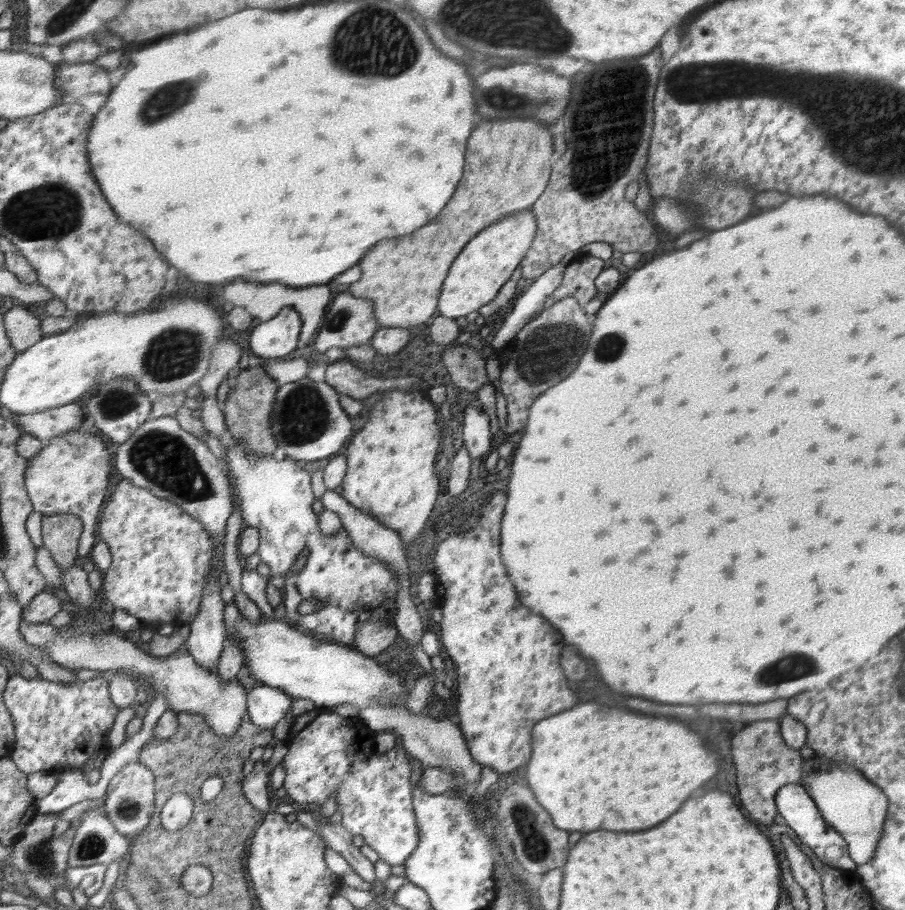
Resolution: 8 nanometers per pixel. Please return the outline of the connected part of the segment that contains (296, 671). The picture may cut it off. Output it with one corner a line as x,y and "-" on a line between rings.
234,602
228,603
224,610
224,627
227,634
235,632
241,638
241,648
244,651
244,666
248,668
254,682
258,685
275,687
296,699
308,699
314,702
316,707
328,709
337,704
348,703
356,706
357,710
364,710
368,705
386,703
389,705
402,705
409,710
408,698
411,691
406,688
402,672
392,673
380,662
375,662
372,656
340,643
326,643
321,637
310,637
302,631
290,627
286,623
276,619
261,620
256,624
244,619

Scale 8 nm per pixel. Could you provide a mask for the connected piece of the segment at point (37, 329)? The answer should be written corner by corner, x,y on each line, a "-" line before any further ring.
19,303
4,314
6,334
13,349
18,353
43,340
42,323
26,306

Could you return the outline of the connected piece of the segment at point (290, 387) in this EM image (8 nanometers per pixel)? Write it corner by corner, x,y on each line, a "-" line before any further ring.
308,377
279,386
274,410
271,414
272,424
270,425
272,425
272,431
274,431
275,441
280,443
280,448
282,448
286,458
300,461
303,464
314,462
314,460
322,460
322,458
327,461
328,456
332,456
334,452
338,452
342,448
342,444
352,434
352,422
340,406
339,396
339,391
335,387
326,382
314,382

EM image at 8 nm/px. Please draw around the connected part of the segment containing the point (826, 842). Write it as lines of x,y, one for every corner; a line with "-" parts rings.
790,784
784,786
784,788
776,792
776,808
778,814
786,820
786,824
794,830
794,834
804,842
804,844
812,849
812,852
818,856
818,858
828,866
838,869
852,870
857,868
857,864
849,857
847,851
846,841
836,832
831,829
826,821
819,813
818,807
810,794
807,792
807,788
802,784

